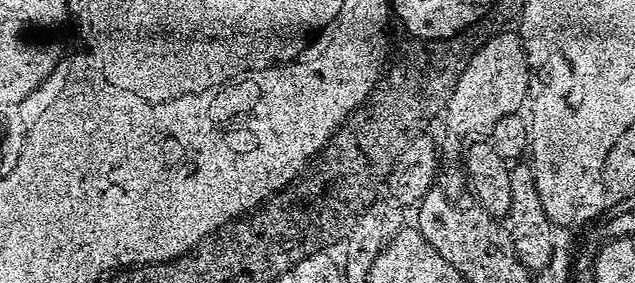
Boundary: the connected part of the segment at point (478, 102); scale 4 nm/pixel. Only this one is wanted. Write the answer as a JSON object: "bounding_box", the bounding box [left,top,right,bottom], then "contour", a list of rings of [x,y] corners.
{"bounding_box":[443,33,529,139],"contour":[[[516,33],[486,37],[480,48],[468,56],[470,58],[465,62],[465,71],[449,93],[443,110],[450,128],[465,139],[488,135],[497,121],[508,114],[516,115],[529,97],[529,65]]]}

